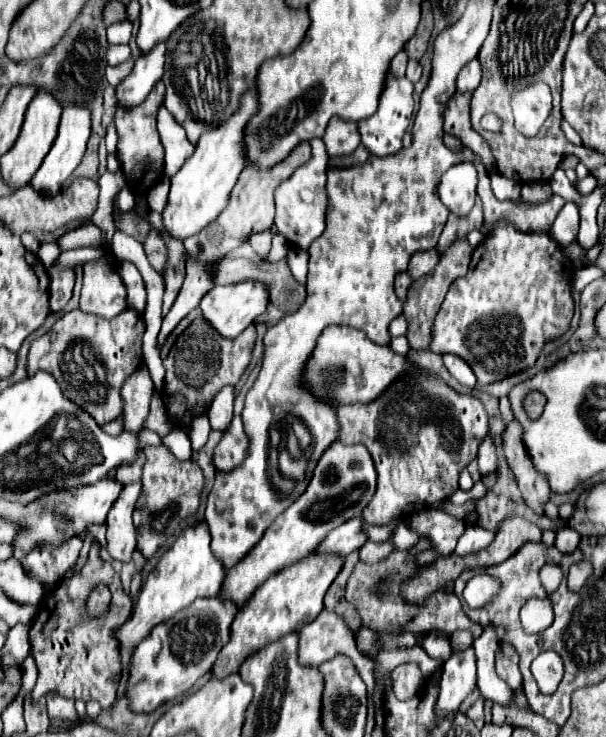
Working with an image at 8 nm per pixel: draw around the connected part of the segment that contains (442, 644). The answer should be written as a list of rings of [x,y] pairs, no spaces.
[[[430,631],[430,633],[426,635],[426,641],[422,643],[422,647],[424,647],[426,653],[428,653],[430,657],[434,657],[434,659],[446,661],[446,659],[452,655],[450,643],[448,643],[448,639],[446,639],[440,631]]]

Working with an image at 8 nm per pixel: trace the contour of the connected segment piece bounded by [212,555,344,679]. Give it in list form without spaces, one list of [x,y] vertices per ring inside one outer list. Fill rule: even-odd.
[[[308,555],[296,565],[282,569],[272,575],[256,593],[238,609],[230,625],[230,641],[222,647],[216,663],[212,665],[212,677],[226,679],[232,673],[238,673],[244,659],[260,651],[262,647],[278,641],[280,637],[298,631],[306,621],[312,621],[322,611],[322,599],[334,577],[340,573],[344,557],[336,555]]]

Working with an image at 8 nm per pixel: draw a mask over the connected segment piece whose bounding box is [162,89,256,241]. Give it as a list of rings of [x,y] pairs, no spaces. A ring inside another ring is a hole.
[[[252,89],[248,95],[244,95],[240,113],[236,113],[232,121],[224,121],[220,129],[214,129],[212,133],[206,133],[204,137],[200,137],[200,141],[196,143],[196,151],[188,159],[188,163],[184,163],[182,169],[174,177],[170,177],[170,195],[162,211],[164,231],[170,237],[184,241],[190,235],[200,233],[228,205],[228,197],[238,181],[238,175],[246,165],[246,159],[242,153],[242,131],[244,131],[244,125],[248,123],[248,117],[254,111],[256,111],[256,91]]]

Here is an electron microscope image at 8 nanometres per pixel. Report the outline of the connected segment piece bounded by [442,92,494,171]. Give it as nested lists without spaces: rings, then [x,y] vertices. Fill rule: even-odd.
[[[473,92],[454,93],[444,107],[444,133],[462,141],[462,145],[470,147],[474,153],[482,155],[484,167],[490,171],[494,167],[494,157],[488,149],[488,143],[470,127],[470,103]]]

